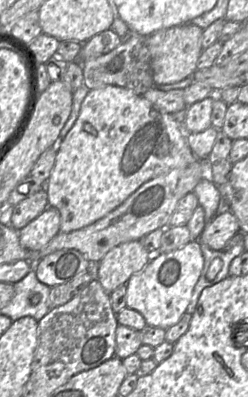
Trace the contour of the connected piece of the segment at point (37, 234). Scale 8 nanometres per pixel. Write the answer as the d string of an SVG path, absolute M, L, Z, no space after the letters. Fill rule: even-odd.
M47 207L38 217L18 231L21 245L32 251L46 246L60 232L60 214Z

